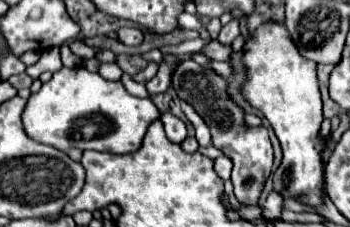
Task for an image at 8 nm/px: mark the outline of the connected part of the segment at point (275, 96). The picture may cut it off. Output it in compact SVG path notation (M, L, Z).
M265 21L247 37L243 45L243 67L247 79L241 93L247 103L259 109L271 123L283 147L283 163L273 173L273 189L281 191L285 199L299 197L303 203L319 207L323 199L321 189L325 169L321 163L321 151L331 135L326 139L319 137L323 113L317 85L317 65L299 55L285 25L277 21Z

